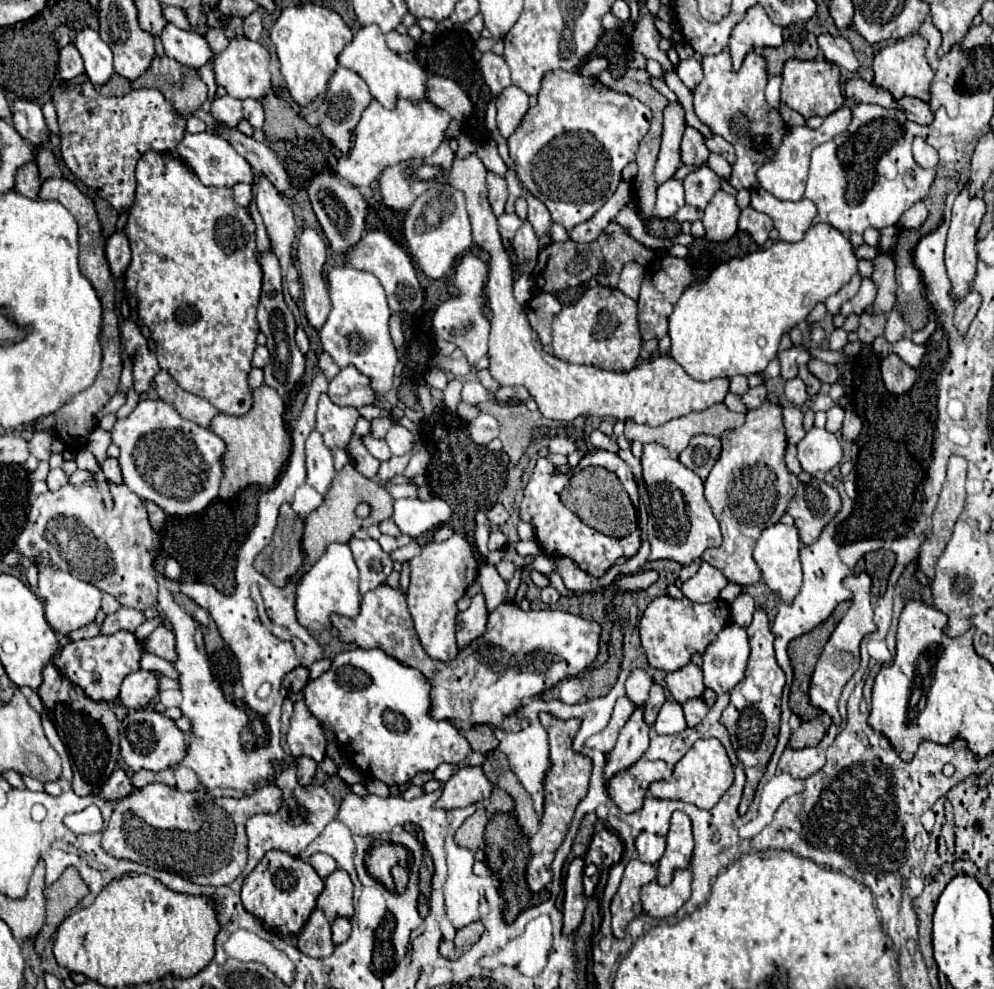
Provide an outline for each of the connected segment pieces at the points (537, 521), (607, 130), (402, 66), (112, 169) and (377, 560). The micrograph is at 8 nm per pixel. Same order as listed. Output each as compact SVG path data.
M539 459L529 477L529 483L525 487L525 495L519 507L521 521L527 521L533 525L537 543L543 553L549 553L549 557L569 557L585 573L593 577L603 577L619 557L633 557L639 551L641 547L639 531L623 539L613 539L581 523L579 517L571 513L559 499L559 493L567 485L569 477L571 473L553 473L553 465L549 463L549 459Z
M555 69L543 75L541 89L537 93L537 105L529 107L515 133L507 137L507 147L521 187L547 205L553 223L559 223L571 231L575 225L589 221L615 193L621 181L621 171L629 161L635 159L635 151L639 141L649 131L649 123L651 109L639 99L617 93L595 77L583 77L577 71L571 73Z
M377 25L361 27L355 33L353 41L339 53L337 63L341 67L345 67L345 69L355 71L359 77L363 77L363 81L367 83L371 95L387 109L393 109L399 97L411 99L411 101L425 99L425 91L427 91L427 75L425 75L425 71L419 65L409 63L409 61L401 59L395 51L391 51L387 47L387 43L385 43L385 37L383 37L381 29Z
M85 75L77 77L75 83L75 87L59 85L53 91L63 161L117 211L129 211L137 185L137 161L147 151L175 149L185 133L185 119L173 113L171 103L157 89L137 89L123 97L103 97Z
M351 539L349 547L353 551L355 563L359 567L359 589L361 593L367 593L375 587L379 587L381 583L385 583L385 579L389 577L389 573L393 571L393 561L391 557L379 547L377 541L373 539Z

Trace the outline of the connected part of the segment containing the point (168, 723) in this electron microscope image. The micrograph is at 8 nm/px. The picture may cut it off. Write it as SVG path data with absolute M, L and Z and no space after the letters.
M151 707L129 713L119 723L119 733L121 733L121 757L133 771L139 771L139 769L163 771L163 769L175 767L185 757L185 749L187 749L185 733L179 731L169 717L155 713Z

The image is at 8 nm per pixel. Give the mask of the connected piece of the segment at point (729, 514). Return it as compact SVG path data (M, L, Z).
M763 401L759 409L747 411L747 421L739 429L721 435L723 451L705 481L705 497L721 523L721 547L707 549L703 561L717 567L731 583L741 587L755 585L761 579L761 569L753 559L753 547L765 527L771 527L785 513L789 499L799 485L797 477L785 467L785 427L781 409Z

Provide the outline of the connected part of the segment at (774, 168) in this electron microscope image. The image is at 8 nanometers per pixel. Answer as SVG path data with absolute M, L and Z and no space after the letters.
M841 107L835 113L827 115L823 125L819 129L809 129L809 127L791 127L785 137L783 137L783 145L777 149L777 153L773 155L771 161L767 161L765 165L761 165L755 173L759 187L763 187L765 191L769 191L775 199L779 201L799 201L803 199L803 191L805 191L805 181L807 181L807 161L811 151L825 143L831 141L833 137L837 137L839 133L847 131L847 125L851 123L851 107Z

